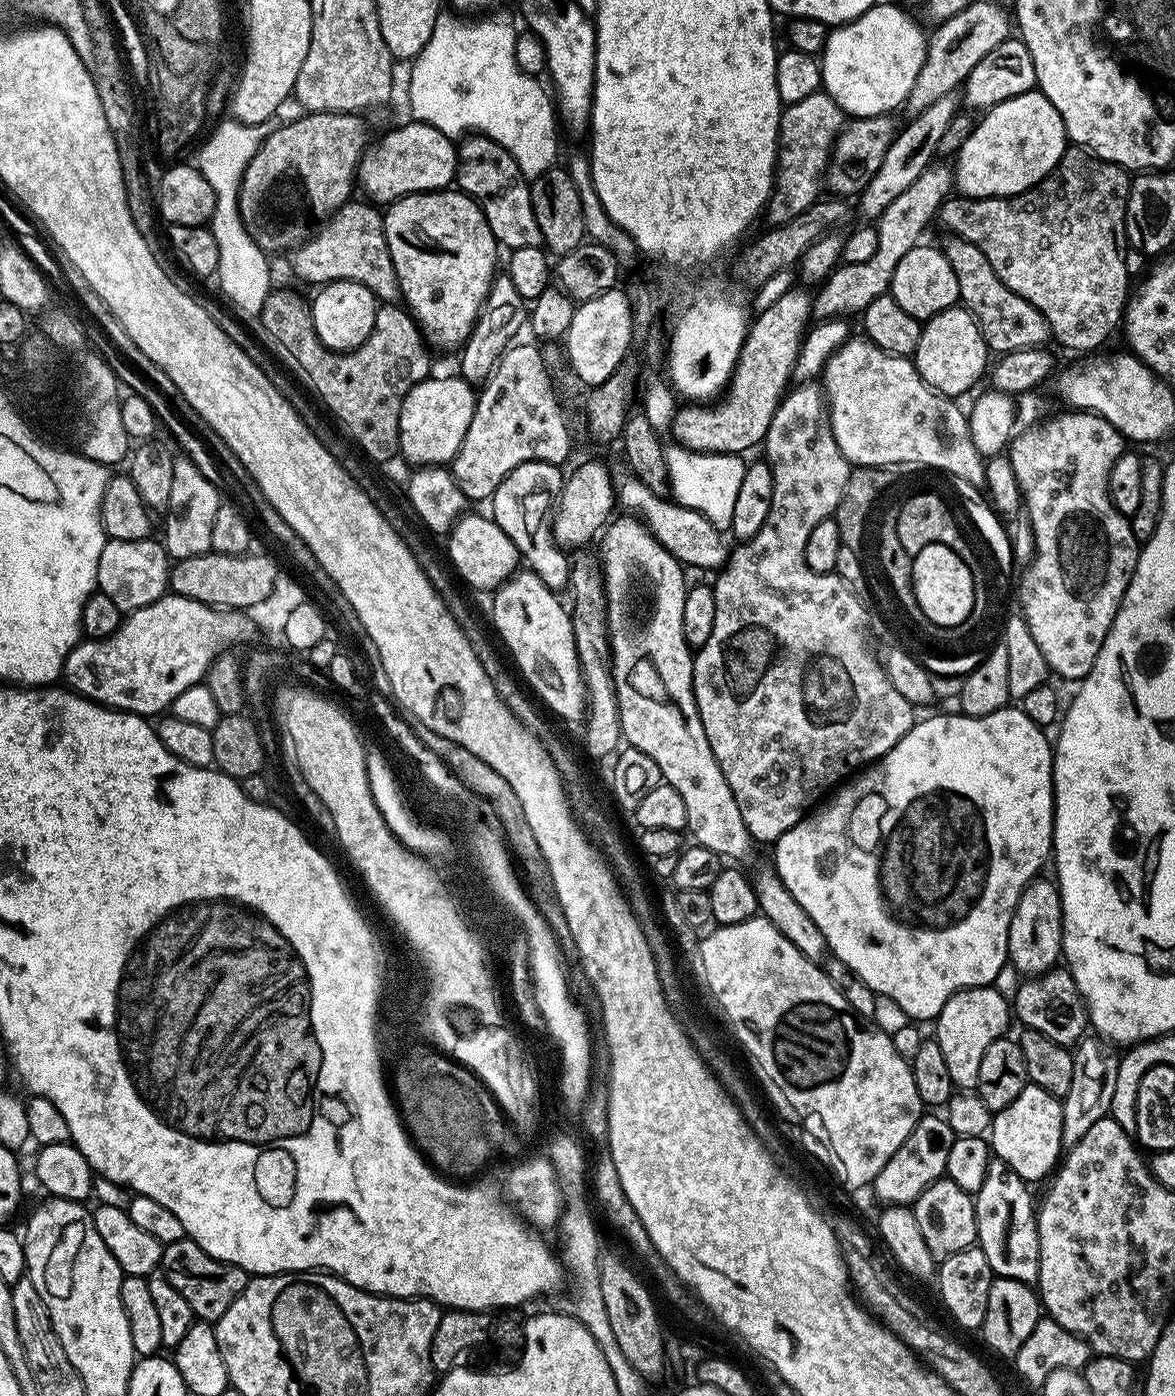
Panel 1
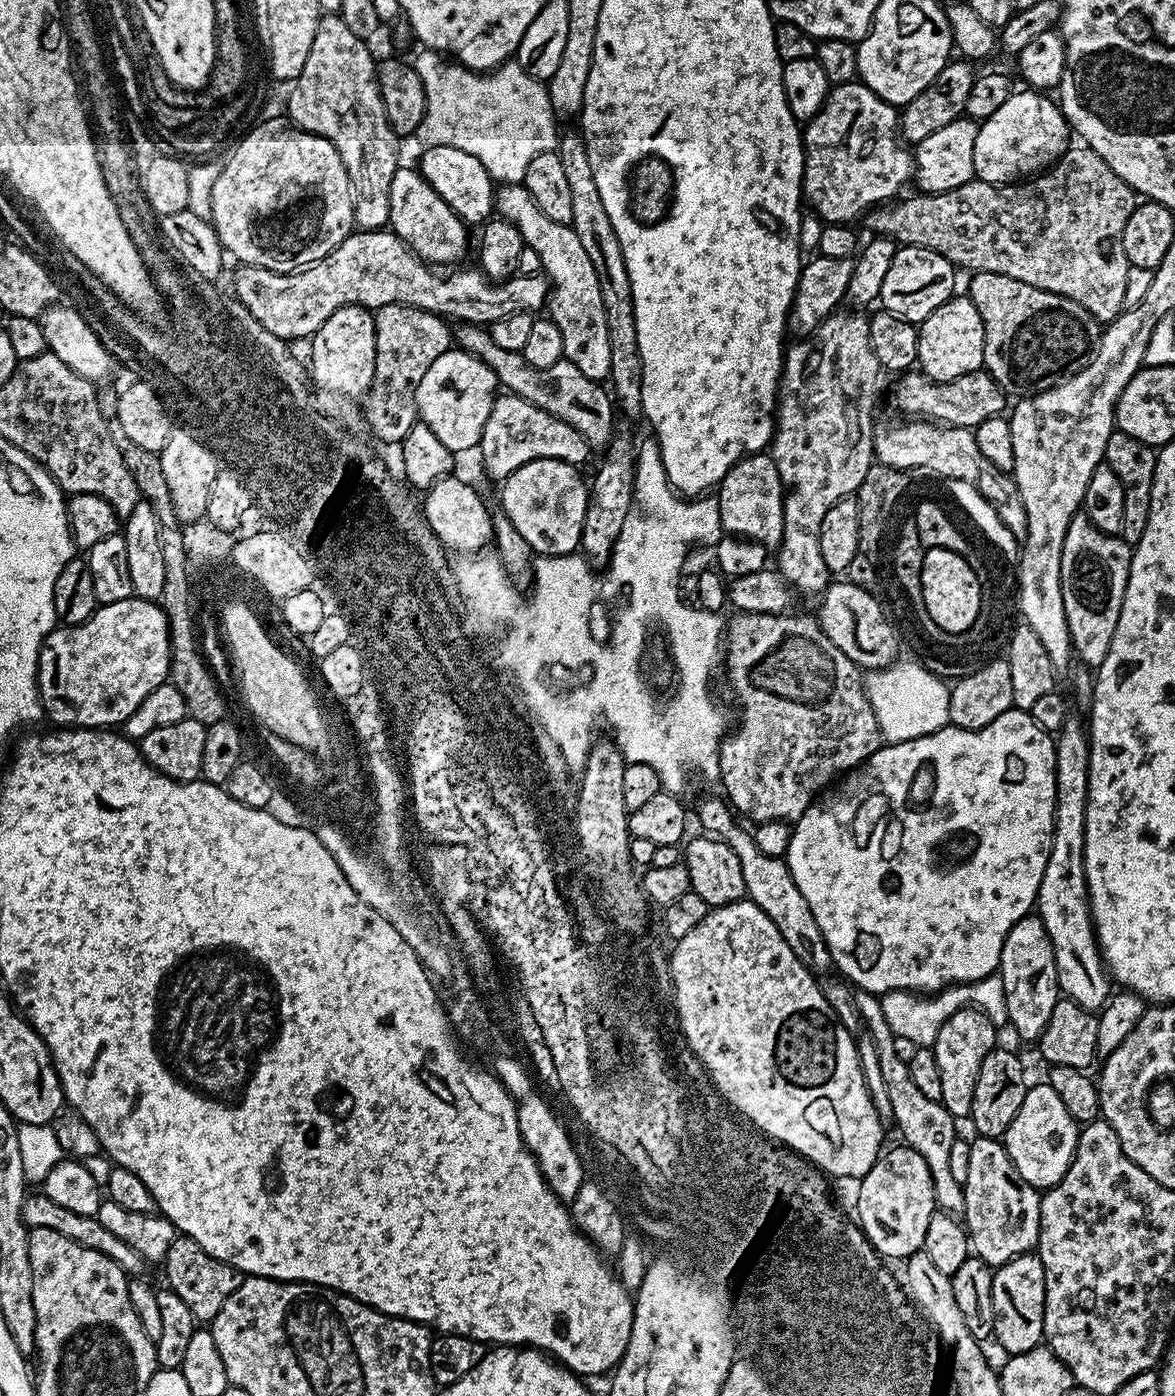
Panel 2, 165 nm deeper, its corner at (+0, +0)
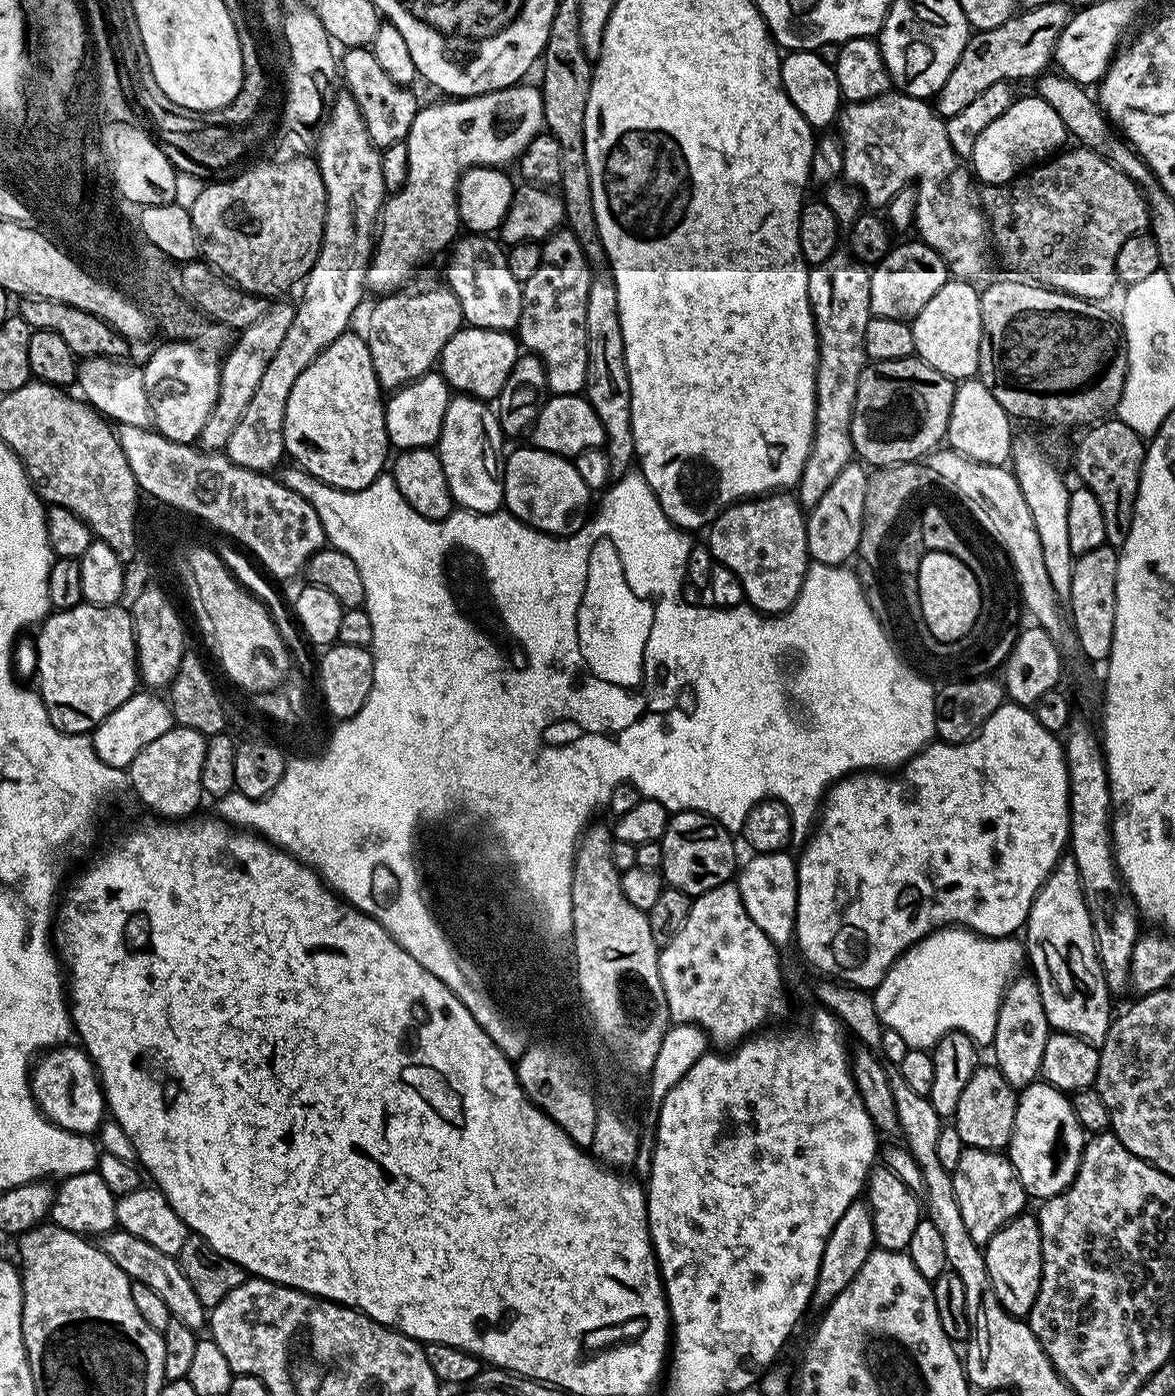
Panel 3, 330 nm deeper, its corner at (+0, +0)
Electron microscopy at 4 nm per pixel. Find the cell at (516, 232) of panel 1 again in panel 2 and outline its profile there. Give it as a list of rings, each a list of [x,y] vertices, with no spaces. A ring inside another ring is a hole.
[[[523,183],[500,184],[494,192],[494,212],[501,220],[509,220],[518,226],[518,234],[522,234],[524,247],[534,250],[540,259],[540,267],[548,278],[550,295],[546,305],[547,315],[562,330],[563,359],[569,360],[586,374],[587,378],[604,382],[611,377],[610,370],[610,334],[606,334],[606,310],[602,307],[604,301],[604,285],[599,276],[598,265],[586,254],[586,246],[582,246],[582,238],[572,229],[571,224],[554,222],[554,218],[546,218],[542,210],[538,210],[538,202],[532,200],[532,195],[524,189]]]

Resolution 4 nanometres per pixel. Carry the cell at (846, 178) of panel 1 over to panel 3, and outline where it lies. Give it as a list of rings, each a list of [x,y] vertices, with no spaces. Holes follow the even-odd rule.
[[[1046,2],[1037,8],[1017,11],[1015,16],[1002,22],[1002,26],[994,26],[994,30],[973,31],[958,62],[954,62],[954,70],[950,70],[950,78],[946,78],[936,91],[936,113],[945,118],[958,114],[973,98],[978,98],[982,90],[994,86],[994,82],[1017,82],[1031,76],[1039,77],[1047,69],[1044,67],[1053,63],[1056,43],[1068,25],[1069,15],[1070,8],[1066,5]]]

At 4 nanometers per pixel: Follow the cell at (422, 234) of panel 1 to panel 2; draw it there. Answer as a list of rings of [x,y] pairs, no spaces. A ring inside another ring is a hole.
[[[397,167],[390,182],[390,230],[421,260],[433,266],[455,265],[468,248],[469,225],[425,182],[415,167],[404,167]]]

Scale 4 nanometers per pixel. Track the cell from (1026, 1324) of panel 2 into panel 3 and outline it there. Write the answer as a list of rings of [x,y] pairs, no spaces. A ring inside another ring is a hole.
[[[1021,1214],[1014,1217],[1005,1228],[998,1230],[990,1242],[983,1245],[986,1270],[998,1294],[998,1302],[1011,1314],[1027,1318],[1034,1302],[1038,1298],[1040,1279],[1042,1278],[1042,1234],[1040,1221],[1035,1215]]]

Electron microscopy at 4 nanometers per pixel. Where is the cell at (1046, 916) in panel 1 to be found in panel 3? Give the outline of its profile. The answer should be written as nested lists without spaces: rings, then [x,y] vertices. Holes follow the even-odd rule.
[[[1020,974],[1013,979],[1004,992],[1004,997],[996,1010],[996,1029],[990,1051],[996,1055],[994,1067],[1010,1082],[1010,1086],[1023,1090],[1029,1084],[1037,1083],[1042,1066],[1042,1053],[1050,1035],[1046,1009],[1042,1007],[1042,990],[1031,974]]]

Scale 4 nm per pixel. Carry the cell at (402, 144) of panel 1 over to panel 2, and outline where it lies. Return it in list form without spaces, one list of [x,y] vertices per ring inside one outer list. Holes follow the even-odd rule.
[[[454,146],[425,147],[423,151],[418,171],[425,182],[460,215],[465,224],[483,225],[494,212],[494,181],[486,166],[482,166],[474,154],[466,154],[466,150]]]

